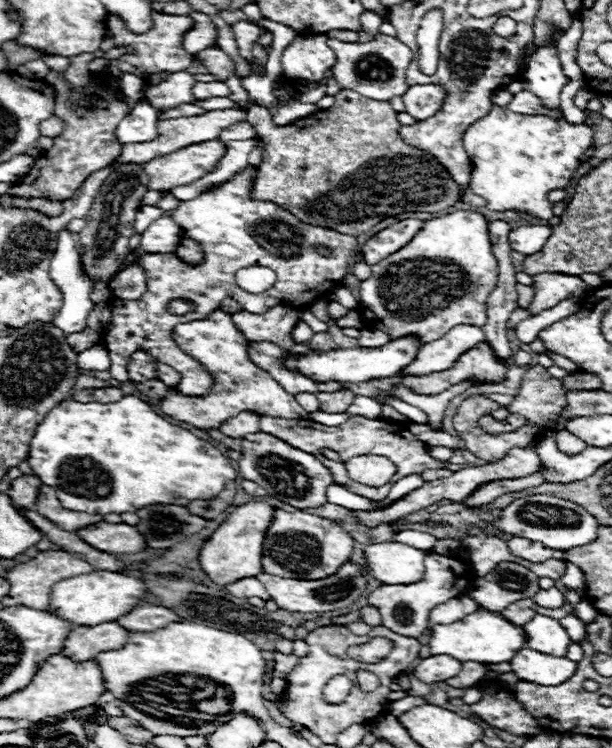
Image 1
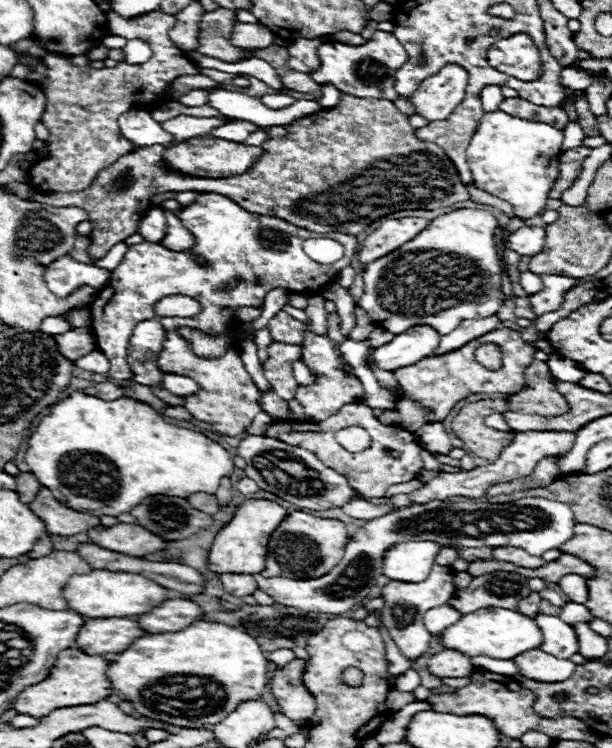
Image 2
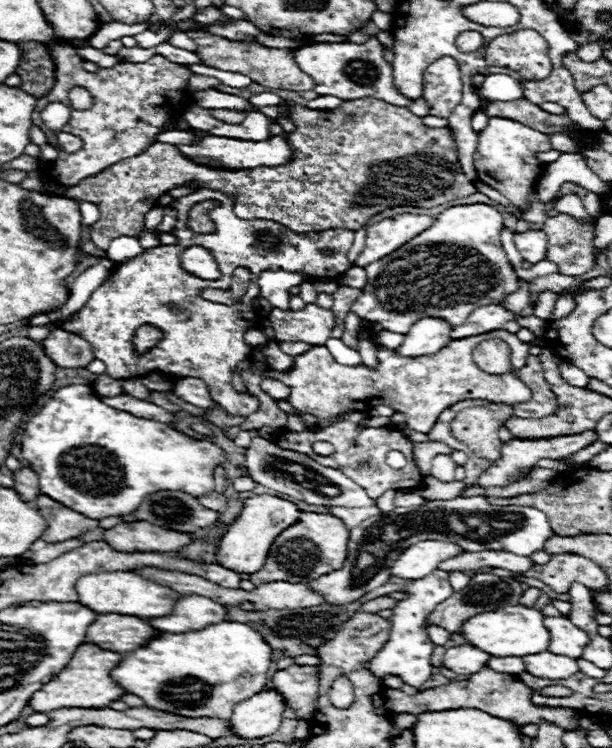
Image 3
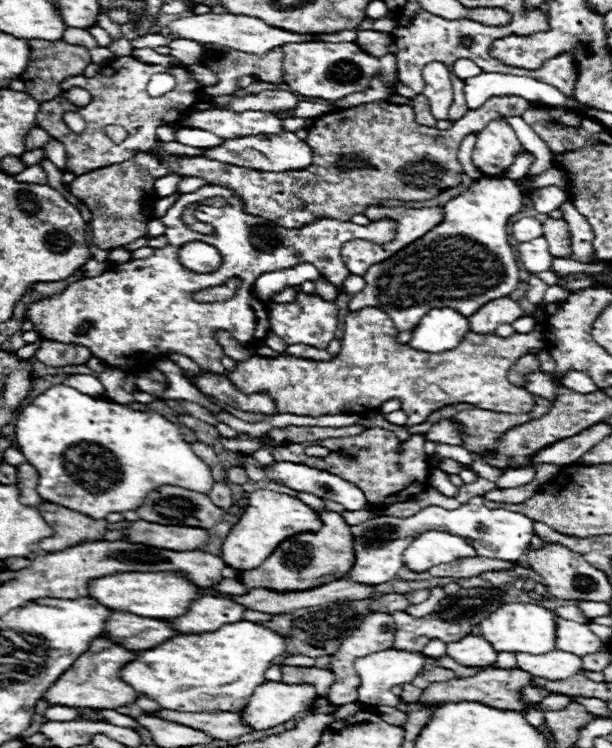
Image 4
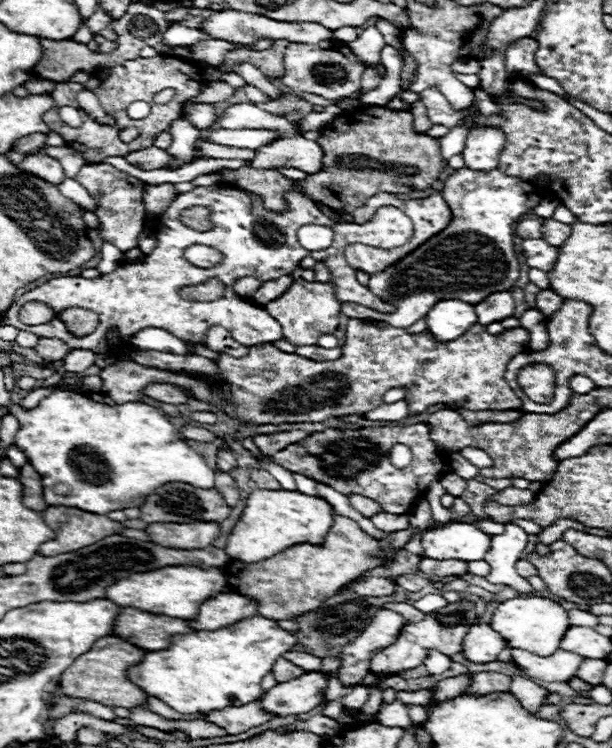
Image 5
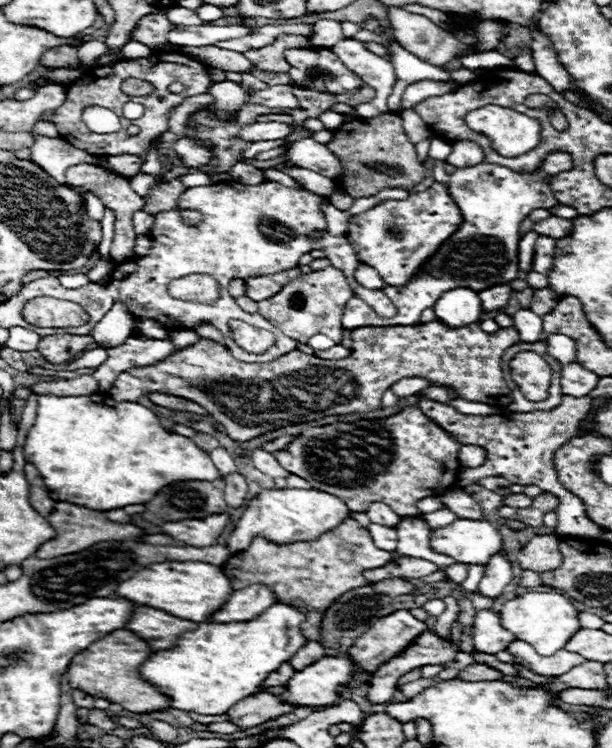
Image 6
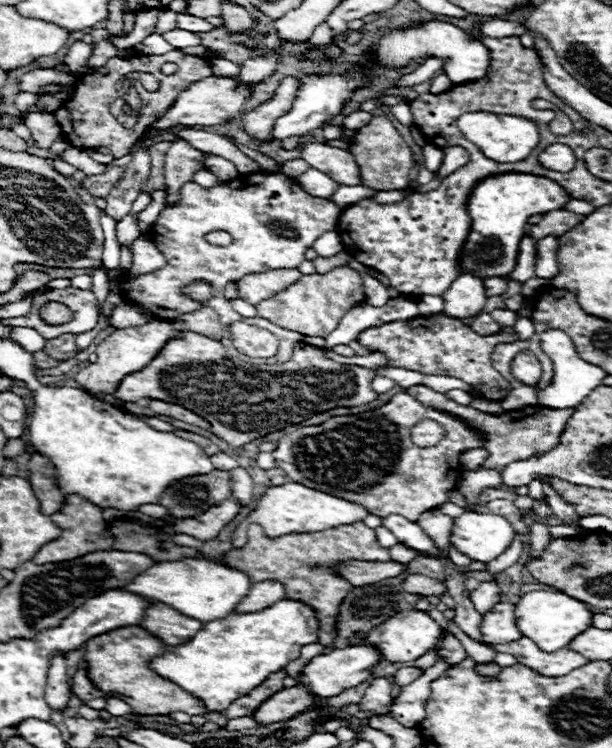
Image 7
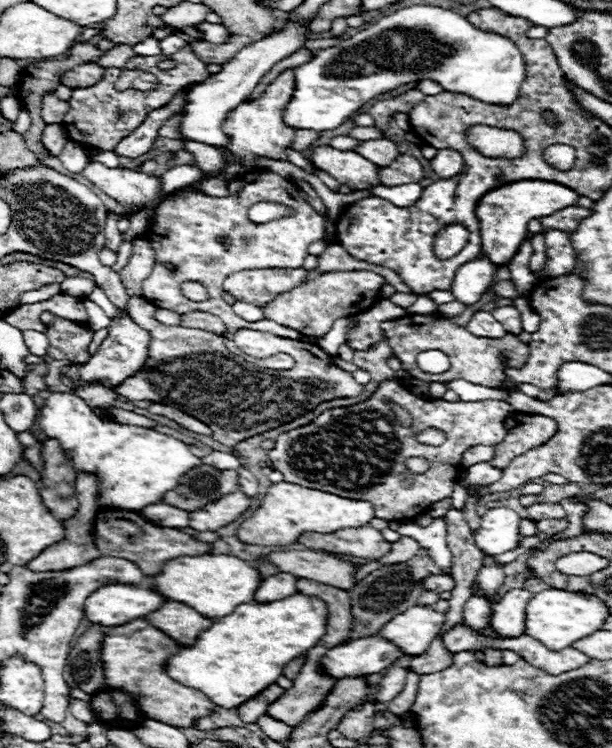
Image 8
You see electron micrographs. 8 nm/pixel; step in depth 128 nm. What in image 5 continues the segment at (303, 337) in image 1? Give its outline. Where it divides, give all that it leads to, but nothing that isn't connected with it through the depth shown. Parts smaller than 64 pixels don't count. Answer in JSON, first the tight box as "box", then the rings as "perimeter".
{"box":[102,320,528,424],"perimeter":[[[348,320],[348,332],[346,332],[346,344],[342,346],[342,356],[332,362],[314,362],[310,358],[282,352],[270,344],[254,346],[250,348],[248,356],[232,358],[226,354],[218,354],[214,360],[222,382],[210,384],[198,376],[190,376],[186,372],[172,372],[172,370],[160,370],[160,368],[148,368],[140,366],[132,360],[116,362],[106,368],[102,368],[102,390],[114,400],[114,402],[138,402],[142,398],[142,390],[148,384],[172,384],[186,388],[194,394],[196,400],[208,402],[216,406],[218,410],[226,412],[230,418],[236,418],[240,422],[250,424],[284,424],[284,422],[324,422],[330,418],[342,418],[342,416],[364,416],[366,412],[374,410],[382,404],[382,396],[390,388],[404,388],[406,400],[410,404],[408,414],[418,414],[426,410],[432,404],[442,402],[456,402],[466,410],[520,410],[522,402],[514,396],[512,388],[504,380],[506,364],[508,360],[528,348],[528,332],[524,328],[510,328],[502,334],[488,334],[484,326],[474,324],[472,328],[464,332],[458,340],[452,342],[440,342],[430,336],[428,330],[420,334],[410,334],[404,328],[394,328],[382,322],[362,322],[362,320]]]}

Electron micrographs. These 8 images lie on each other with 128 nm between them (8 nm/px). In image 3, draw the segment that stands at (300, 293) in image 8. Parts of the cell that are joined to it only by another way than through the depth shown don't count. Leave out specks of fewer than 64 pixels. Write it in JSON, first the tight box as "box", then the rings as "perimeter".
{"box":[268,304,336,346],"perimeter":[[[306,304],[298,312],[272,308],[268,320],[280,342],[306,342],[312,346],[324,346],[336,324],[334,312],[316,304]]]}

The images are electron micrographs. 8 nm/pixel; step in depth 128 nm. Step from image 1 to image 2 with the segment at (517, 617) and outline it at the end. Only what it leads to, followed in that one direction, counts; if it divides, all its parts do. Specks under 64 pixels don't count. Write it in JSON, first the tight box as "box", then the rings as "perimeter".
{"box":[518,592,542,616],"perimeter":[[[530,592],[530,596],[526,596],[526,598],[522,598],[518,602],[518,612],[526,614],[526,616],[536,616],[540,602],[542,602],[540,594],[538,592]]]}

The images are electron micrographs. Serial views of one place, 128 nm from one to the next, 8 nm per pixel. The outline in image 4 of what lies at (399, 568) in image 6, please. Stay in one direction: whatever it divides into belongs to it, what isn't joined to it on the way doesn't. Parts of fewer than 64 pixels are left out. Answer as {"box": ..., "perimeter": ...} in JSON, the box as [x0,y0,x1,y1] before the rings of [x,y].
{"box":[428,556,516,578],"perimeter":[[[474,556],[474,558],[460,558],[454,562],[448,562],[448,564],[438,564],[438,566],[430,568],[428,572],[438,578],[470,578],[470,576],[478,576],[478,574],[490,572],[490,570],[512,570],[512,568],[516,568],[516,566],[502,562],[502,560]]]}

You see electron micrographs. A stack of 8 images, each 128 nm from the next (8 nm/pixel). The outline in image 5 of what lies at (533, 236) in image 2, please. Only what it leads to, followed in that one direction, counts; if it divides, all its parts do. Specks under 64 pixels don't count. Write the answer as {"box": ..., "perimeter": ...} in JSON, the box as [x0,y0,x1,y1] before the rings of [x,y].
{"box":[522,238,558,272],"perimeter":[[[542,238],[524,240],[522,250],[524,250],[524,256],[526,256],[526,264],[530,268],[538,268],[538,270],[544,270],[544,272],[548,272],[558,258],[558,248],[546,244],[546,240],[542,240]]]}

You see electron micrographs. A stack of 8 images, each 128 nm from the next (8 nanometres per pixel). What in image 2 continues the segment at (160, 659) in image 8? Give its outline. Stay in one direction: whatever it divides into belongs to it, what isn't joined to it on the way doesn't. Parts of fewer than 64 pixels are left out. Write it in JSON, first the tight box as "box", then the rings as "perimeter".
{"box":[12,648,112,718],"perimeter":[[[70,648],[66,652],[60,652],[58,660],[54,662],[54,668],[50,670],[48,678],[40,684],[34,684],[18,694],[12,708],[30,714],[36,718],[48,716],[56,708],[70,708],[70,706],[84,706],[84,704],[96,704],[112,694],[112,684],[106,676],[106,668],[110,666],[110,660],[104,656],[90,656],[84,654],[78,648]]]}

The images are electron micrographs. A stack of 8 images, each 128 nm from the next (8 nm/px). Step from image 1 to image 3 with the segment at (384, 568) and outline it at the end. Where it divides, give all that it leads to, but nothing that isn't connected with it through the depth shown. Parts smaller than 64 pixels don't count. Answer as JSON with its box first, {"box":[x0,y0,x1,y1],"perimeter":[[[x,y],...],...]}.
{"box":[392,540,466,580],"perimeter":[[[422,540],[402,552],[402,556],[392,566],[392,574],[398,578],[418,580],[434,572],[442,560],[460,556],[462,552],[466,550],[458,548],[458,544],[440,540]]]}

